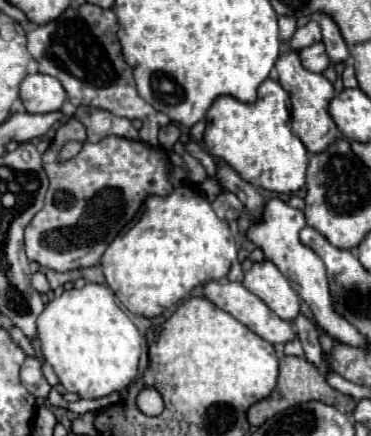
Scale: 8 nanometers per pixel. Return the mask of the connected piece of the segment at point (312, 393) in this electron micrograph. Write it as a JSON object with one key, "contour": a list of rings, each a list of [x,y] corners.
{"contour":[[[283,357],[279,361],[279,383],[277,393],[281,399],[281,411],[305,401],[323,401],[337,407],[341,413],[351,413],[355,401],[349,395],[343,395],[329,387],[325,375],[309,363],[305,357]]]}

